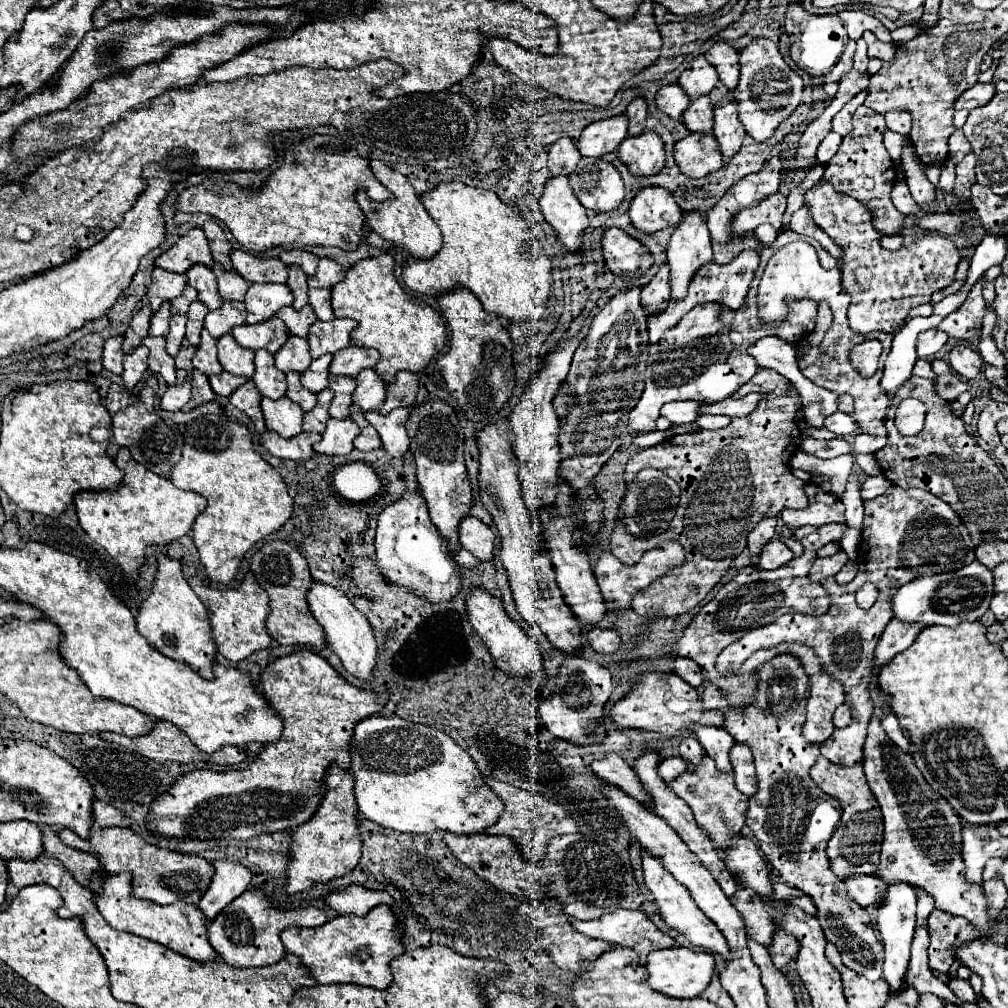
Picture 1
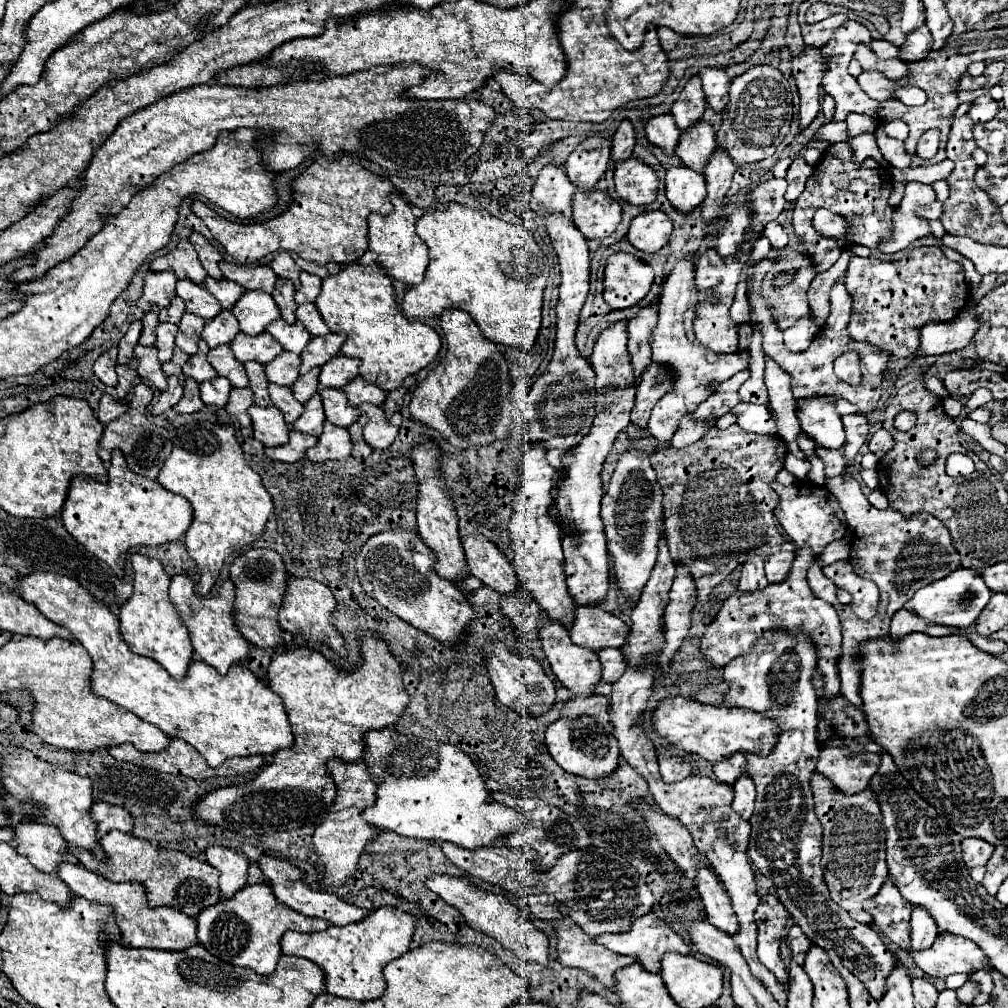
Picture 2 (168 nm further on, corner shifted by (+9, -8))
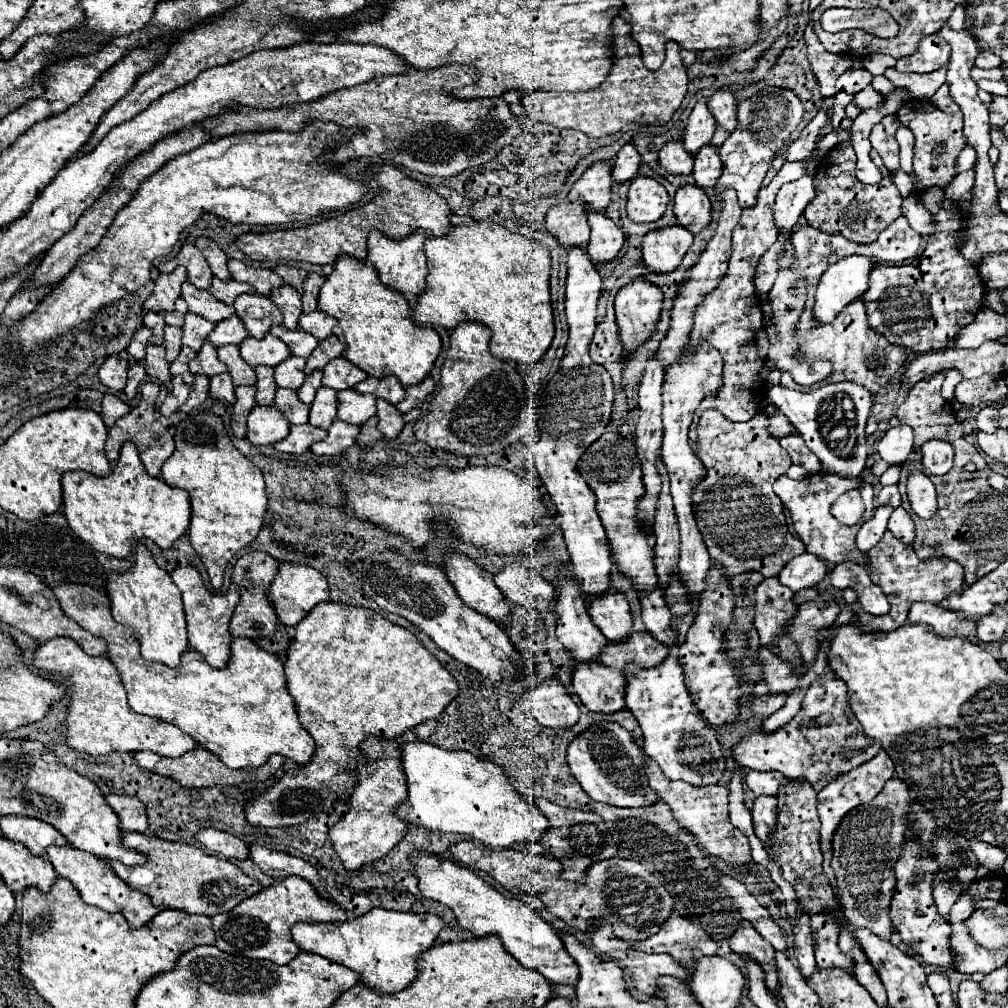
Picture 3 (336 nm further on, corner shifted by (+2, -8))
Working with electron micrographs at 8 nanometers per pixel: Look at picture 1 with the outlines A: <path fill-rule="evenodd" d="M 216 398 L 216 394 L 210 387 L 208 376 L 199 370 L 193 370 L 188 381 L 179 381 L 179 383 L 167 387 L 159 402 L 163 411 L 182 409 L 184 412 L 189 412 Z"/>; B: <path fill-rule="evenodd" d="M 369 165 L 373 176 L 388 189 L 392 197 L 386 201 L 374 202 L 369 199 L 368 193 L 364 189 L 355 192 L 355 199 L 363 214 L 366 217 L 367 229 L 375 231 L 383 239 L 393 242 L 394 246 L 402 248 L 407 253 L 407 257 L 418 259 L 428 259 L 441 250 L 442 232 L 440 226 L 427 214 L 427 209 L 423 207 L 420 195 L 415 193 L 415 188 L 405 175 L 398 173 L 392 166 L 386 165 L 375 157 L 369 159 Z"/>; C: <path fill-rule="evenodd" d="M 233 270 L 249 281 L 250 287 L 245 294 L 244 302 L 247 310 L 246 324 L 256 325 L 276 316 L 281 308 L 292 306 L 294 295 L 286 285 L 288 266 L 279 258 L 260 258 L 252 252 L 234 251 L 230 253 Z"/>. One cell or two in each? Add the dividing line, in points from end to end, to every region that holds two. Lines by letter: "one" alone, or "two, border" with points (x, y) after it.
A: two, border (189, 379), (191, 395), (182, 408)
B: one
C: two, border (285, 283), (253, 282), (250, 284)

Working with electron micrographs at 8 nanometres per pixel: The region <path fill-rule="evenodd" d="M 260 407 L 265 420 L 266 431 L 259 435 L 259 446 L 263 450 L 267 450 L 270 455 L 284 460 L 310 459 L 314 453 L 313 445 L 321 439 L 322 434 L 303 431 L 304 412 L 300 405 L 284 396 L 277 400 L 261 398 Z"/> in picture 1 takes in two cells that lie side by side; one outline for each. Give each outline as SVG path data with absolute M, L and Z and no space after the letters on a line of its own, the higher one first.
M286 396L277 400L261 398L260 407L266 430L275 431L284 438L293 437L303 432L303 409Z
M266 430L259 435L259 446L270 455L284 460L307 460L314 453L313 445L321 439L322 434L301 432L299 435L284 438L275 431Z

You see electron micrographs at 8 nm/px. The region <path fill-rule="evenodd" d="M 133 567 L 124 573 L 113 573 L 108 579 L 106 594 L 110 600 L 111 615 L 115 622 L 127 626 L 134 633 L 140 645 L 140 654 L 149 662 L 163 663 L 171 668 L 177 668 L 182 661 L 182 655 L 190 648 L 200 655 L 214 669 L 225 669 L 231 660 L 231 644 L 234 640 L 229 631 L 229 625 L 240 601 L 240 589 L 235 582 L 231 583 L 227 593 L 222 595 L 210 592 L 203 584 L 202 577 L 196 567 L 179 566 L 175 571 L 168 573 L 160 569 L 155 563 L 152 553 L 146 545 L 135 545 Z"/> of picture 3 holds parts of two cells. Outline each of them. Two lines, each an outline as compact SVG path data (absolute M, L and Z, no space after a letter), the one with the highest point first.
M135 545L133 567L124 573L113 573L108 579L106 594L115 622L127 626L140 645L140 654L149 662L177 668L182 655L190 649L182 593L171 575L160 569L146 545Z
M179 566L170 573L173 581L182 593L182 605L184 607L186 629L188 631L189 647L198 651L200 655L214 669L225 669L231 660L231 644L234 640L229 631L229 625L240 601L240 589L235 582L231 583L227 593L222 595L210 592L203 584L202 577L196 567Z

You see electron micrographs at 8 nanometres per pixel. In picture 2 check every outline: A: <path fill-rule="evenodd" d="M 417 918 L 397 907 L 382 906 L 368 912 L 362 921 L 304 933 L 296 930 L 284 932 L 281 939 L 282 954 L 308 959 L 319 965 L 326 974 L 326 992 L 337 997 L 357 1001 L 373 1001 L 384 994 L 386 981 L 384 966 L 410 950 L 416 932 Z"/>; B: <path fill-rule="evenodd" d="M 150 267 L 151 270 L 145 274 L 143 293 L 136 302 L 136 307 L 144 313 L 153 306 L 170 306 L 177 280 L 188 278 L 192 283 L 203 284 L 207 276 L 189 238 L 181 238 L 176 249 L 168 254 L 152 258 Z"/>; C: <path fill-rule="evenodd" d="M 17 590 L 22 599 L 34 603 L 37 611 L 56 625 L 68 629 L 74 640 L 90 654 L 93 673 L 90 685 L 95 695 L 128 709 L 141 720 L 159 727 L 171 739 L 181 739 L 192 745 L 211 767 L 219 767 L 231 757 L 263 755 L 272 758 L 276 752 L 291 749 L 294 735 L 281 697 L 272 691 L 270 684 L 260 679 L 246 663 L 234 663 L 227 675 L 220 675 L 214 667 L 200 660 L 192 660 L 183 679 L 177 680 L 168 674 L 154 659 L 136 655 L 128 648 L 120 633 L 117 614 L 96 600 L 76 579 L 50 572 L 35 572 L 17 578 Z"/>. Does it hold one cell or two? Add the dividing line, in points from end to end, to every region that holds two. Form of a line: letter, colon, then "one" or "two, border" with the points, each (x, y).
A: one
B: two, border (151, 270), (160, 271), (171, 268), (177, 279)
C: one

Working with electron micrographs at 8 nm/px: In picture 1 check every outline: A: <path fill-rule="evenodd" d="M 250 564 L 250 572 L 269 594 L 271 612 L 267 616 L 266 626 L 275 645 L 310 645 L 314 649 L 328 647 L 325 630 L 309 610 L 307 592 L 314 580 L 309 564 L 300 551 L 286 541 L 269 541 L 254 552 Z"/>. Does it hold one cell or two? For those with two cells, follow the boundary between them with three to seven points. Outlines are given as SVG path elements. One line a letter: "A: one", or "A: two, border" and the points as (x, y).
A: one

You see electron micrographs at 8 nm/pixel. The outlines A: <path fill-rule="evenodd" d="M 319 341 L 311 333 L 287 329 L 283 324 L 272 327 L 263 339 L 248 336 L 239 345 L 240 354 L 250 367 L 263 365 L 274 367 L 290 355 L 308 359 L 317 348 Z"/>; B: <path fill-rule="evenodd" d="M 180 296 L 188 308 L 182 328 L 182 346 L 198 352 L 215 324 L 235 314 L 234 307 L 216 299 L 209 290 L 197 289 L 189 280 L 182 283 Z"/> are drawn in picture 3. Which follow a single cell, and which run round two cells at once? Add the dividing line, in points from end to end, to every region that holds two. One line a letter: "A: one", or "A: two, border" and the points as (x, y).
A: two, border (269, 332), (277, 337), (291, 354)
B: two, border (188, 312), (203, 316), (214, 324)

